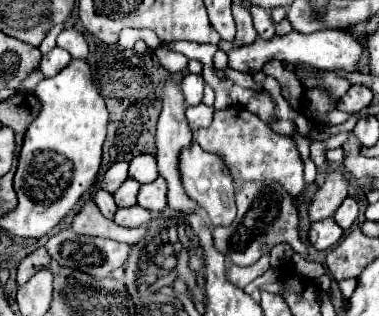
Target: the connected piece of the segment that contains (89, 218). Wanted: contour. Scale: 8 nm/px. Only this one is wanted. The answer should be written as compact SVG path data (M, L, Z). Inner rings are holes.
M88 200L82 210L74 216L72 226L76 234L86 234L86 236L100 236L100 238L112 238L116 242L126 242L130 246L138 244L146 236L146 226L140 228L124 228L118 226L114 220L108 220L102 216L98 206Z

